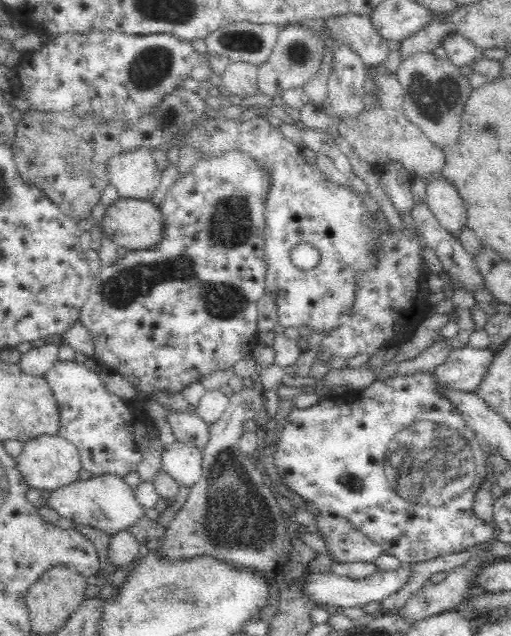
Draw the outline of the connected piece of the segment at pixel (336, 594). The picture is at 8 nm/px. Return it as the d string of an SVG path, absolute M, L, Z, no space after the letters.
M401 563L397 570L377 571L375 574L366 576L365 578L352 579L343 576L337 576L333 573L321 575L311 575L306 582L306 594L325 604L338 608L362 608L371 604L371 602L380 603L381 600L396 593L404 584L411 580L411 576L416 571L413 563Z

